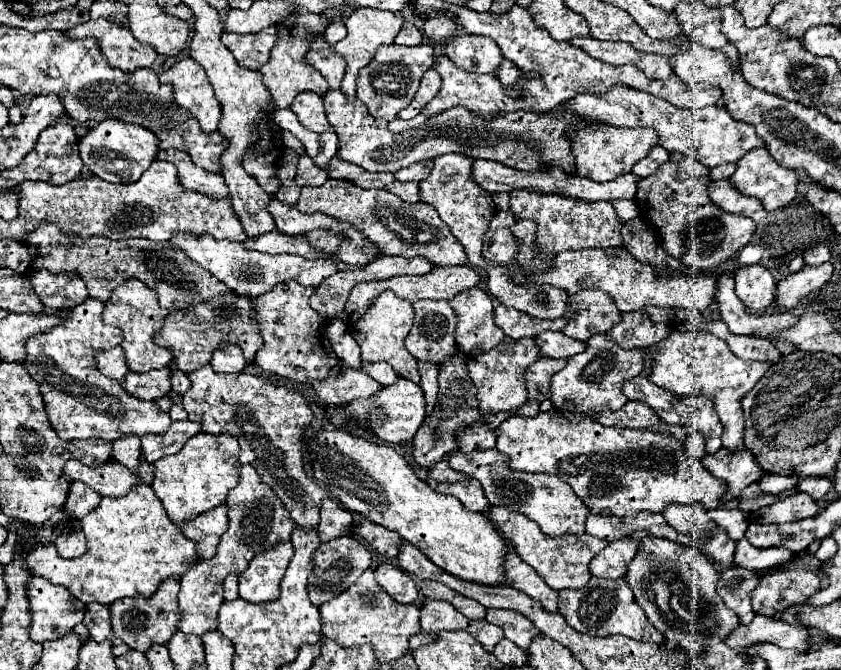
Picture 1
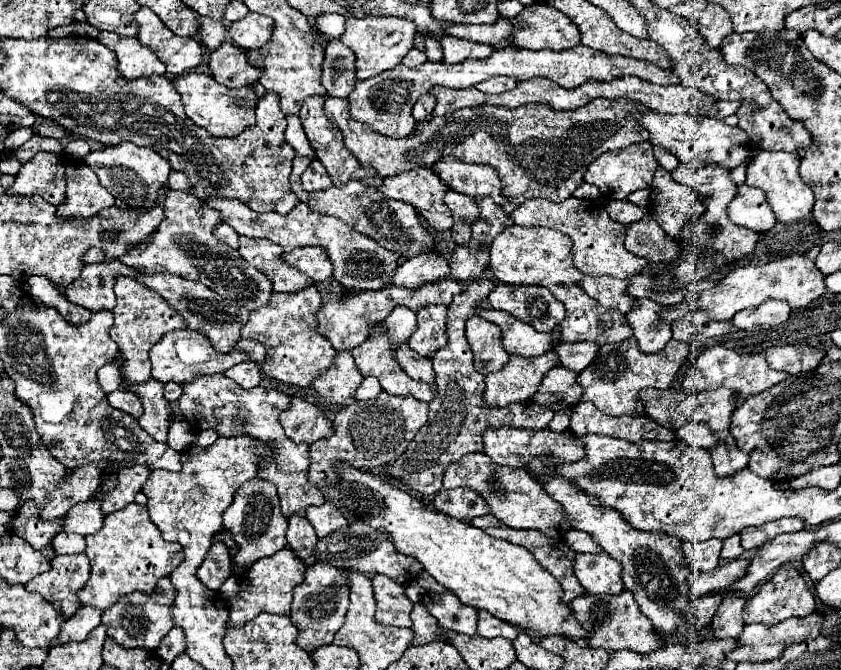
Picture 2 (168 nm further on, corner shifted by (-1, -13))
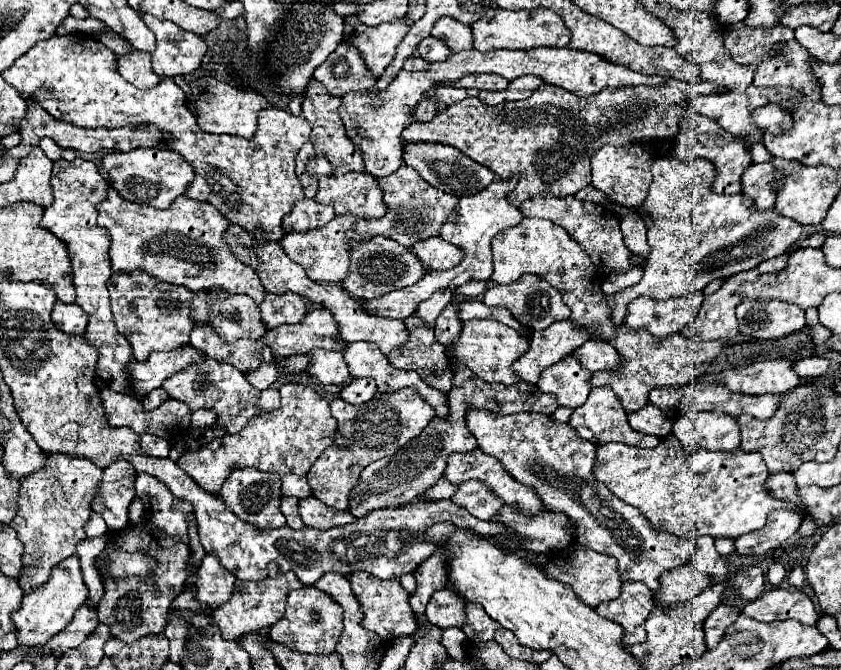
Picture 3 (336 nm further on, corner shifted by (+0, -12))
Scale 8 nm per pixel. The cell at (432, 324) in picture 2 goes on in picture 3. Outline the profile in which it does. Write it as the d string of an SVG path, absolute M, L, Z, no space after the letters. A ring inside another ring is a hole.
M440 289L438 293L434 293L430 299L426 299L418 309L416 315L422 317L428 325L434 325L434 319L442 313L442 309L454 299L454 289Z

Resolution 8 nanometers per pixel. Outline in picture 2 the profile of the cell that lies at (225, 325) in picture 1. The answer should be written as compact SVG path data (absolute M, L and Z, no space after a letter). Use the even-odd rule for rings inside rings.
M189 328L165 334L149 350L149 358L151 358L151 364L153 364L153 370L151 370L153 378L159 378L161 382L177 382L177 384L191 382L191 380L195 380L195 376L201 376L201 374L211 376L211 374L217 374L217 372L225 372L225 370L229 370L231 366L235 366L239 362L251 360L251 358L247 358L247 354L243 354L243 350L227 352L227 354L217 352L211 346L211 342L207 342L205 334L199 334L199 332L189 330Z

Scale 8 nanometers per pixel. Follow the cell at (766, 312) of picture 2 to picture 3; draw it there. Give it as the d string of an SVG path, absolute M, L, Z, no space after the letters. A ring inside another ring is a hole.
M744 297L736 307L740 333L750 339L782 339L804 329L804 311L798 305L778 301Z

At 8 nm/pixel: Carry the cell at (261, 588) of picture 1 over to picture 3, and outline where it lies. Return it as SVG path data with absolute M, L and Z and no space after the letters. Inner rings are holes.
M270 569L270 577L264 579L264 581L258 581L258 583L236 581L234 595L222 607L212 611L212 619L220 627L220 633L222 633L224 639L234 639L236 641L246 633L268 629L276 621L280 621L284 617L284 607L286 607L288 593L292 589L300 589L300 587L302 587L302 583L298 581L298 577L294 573L288 571L288 573L282 575L282 573L278 573L278 569Z

